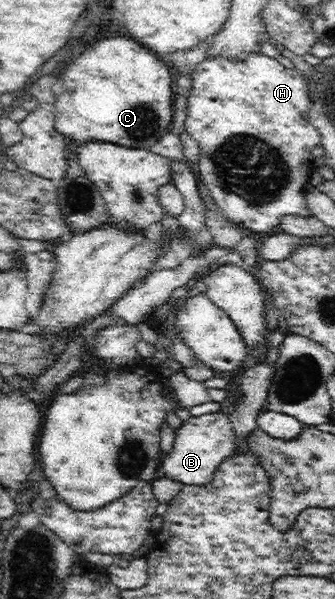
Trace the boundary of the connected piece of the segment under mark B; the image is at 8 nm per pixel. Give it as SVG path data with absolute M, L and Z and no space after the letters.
M219 411L201 416L190 416L182 422L180 429L176 432L172 451L161 460L161 468L169 479L177 480L184 485L203 486L213 480L219 464L241 449L227 414Z

